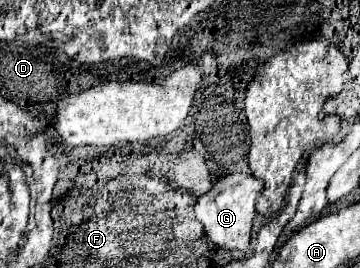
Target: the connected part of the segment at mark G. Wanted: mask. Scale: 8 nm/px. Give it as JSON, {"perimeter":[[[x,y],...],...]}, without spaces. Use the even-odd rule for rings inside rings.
{"perimeter":[[[249,167],[243,171],[235,171],[231,175],[225,175],[219,181],[215,181],[211,191],[201,195],[195,205],[195,215],[203,223],[207,237],[215,245],[219,245],[227,251],[235,251],[235,249],[245,251],[251,241],[255,203],[257,203],[261,191],[263,191],[263,179],[253,177]]]}

